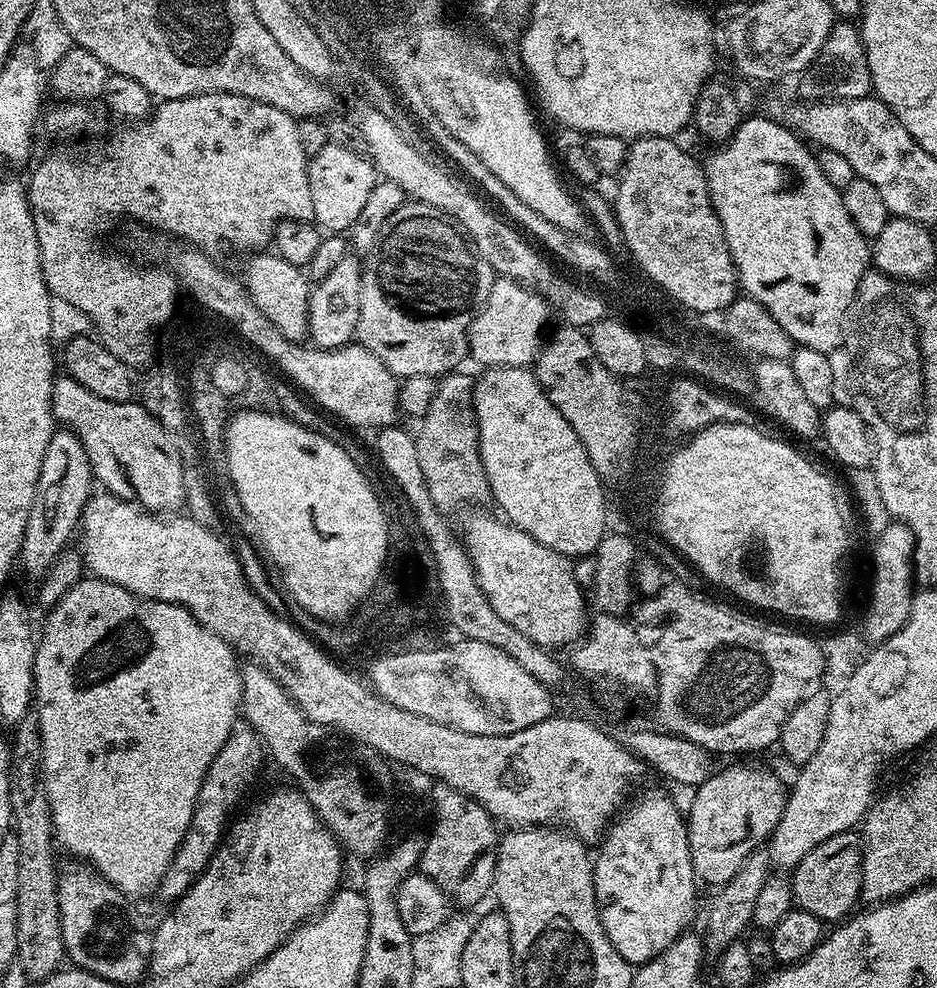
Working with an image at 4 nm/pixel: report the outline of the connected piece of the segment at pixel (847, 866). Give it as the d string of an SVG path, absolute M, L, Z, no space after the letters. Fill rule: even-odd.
M859 831L834 834L834 838L826 838L822 846L814 846L796 868L791 869L792 899L795 907L802 912L814 914L825 922L840 922L857 907L860 900L860 883L862 882L862 836Z

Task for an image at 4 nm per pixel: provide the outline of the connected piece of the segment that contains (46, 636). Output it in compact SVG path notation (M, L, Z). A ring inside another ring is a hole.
M82 578L73 586L73 588L56 604L51 605L48 621L44 624L44 632L39 637L36 645L36 661L34 662L34 674L36 675L36 691L34 693L34 711L38 714L38 726L41 728L41 742L43 754L43 778L45 780L46 794L49 796L50 810L53 816L53 830L55 832L55 843L72 855L72 858L79 858L81 861L92 865L96 871L103 874L107 880L115 886L119 892L123 892L129 898L135 896L148 896L157 891L162 882L162 878L168 873L168 868L172 865L174 854L178 850L180 844L184 840L188 828L192 826L194 818L194 810L196 809L196 799L200 793L200 787L204 781L204 775L210 770L210 766L214 762L214 758L218 754L218 750L222 750L222 746L232 737L234 729L237 727L238 717L242 712L242 701L244 699L244 687L242 686L242 678L240 677L242 668L236 659L237 653L230 645L223 640L218 634L214 634L206 626L202 626L202 622L198 622L198 618L194 618L194 614L190 614L180 604L170 604L161 600L143 600L142 597L136 596L130 590L126 590L122 586L118 586L114 582L106 582L105 580L97 580L95 578Z

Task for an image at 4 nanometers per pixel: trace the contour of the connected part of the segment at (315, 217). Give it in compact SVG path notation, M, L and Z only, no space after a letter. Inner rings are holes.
M330 142L309 159L308 181L310 202L314 202L312 220L329 233L344 234L351 229L358 214L362 214L366 198L370 198L370 190L374 190L378 182L378 173L367 155L351 153Z

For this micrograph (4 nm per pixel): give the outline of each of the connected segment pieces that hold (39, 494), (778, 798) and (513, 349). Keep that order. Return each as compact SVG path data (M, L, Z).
M71 430L53 431L42 460L42 470L38 474L36 497L28 515L18 557L19 567L24 567L25 574L33 576L33 581L43 580L52 569L52 563L69 547L68 539L75 532L77 535L84 508L93 492L92 467L82 442Z
M734 764L722 772L715 771L709 775L693 792L696 793L692 796L692 805L686 808L692 869L696 872L697 881L704 883L705 880L708 884L719 886L730 882L730 878L734 878L734 874L742 870L742 862L746 862L746 858L750 858L750 854L771 837L788 801L786 784L768 768L755 768L752 764Z
M500 278L495 281L486 302L468 328L468 351L471 359L490 368L528 368L535 365L545 343L544 327L548 324L550 305L539 292L519 280Z

